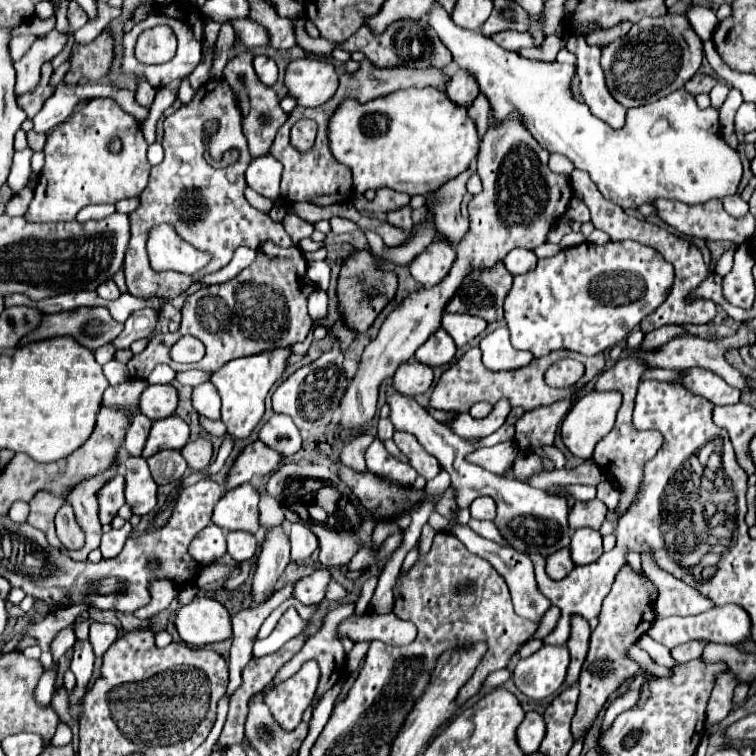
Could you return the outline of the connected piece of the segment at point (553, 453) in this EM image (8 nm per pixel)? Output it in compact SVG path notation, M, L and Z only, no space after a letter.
M544 445L544 455L546 459L550 459L554 463L554 469L562 469L566 465L566 459L564 459L564 453L560 453L556 447L550 447L550 445Z

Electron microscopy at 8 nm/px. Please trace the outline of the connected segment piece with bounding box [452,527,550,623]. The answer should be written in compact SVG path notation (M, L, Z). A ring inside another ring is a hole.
M454 527L452 533L468 547L470 553L480 555L480 557L484 557L486 561L490 561L492 567L504 577L504 581L508 583L510 593L512 593L514 611L516 611L520 617L524 617L524 619L530 619L530 621L534 621L534 623L540 623L542 617L544 617L544 613L546 613L548 607L550 607L550 601L538 591L538 585L536 585L536 579L534 579L534 565L532 565L530 557L524 555L524 553L520 553L520 551L514 551L512 547L504 547L504 545L498 545L498 543L494 543L494 541L488 541L488 539L480 537L478 533L474 533L470 527Z

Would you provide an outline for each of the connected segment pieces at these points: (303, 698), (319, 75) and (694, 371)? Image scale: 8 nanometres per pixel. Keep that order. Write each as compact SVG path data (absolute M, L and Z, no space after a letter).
M308 661L296 675L292 675L266 695L266 705L270 707L274 719L282 729L292 731L302 721L302 715L311 704L314 691L318 689L318 681L318 663Z
M302 57L286 67L284 85L298 105L320 107L338 89L338 73L330 63Z
M692 367L680 371L682 379L680 385L694 395L710 399L714 405L734 405L740 401L740 391L728 385L722 377L712 373L710 369Z

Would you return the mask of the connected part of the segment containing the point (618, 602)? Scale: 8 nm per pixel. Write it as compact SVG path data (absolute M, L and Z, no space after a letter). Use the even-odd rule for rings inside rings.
M628 565L622 567L622 571L618 573L618 579L614 581L612 591L608 593L608 597L602 603L600 623L592 631L590 651L588 651L588 657L584 661L584 667L582 667L582 673L578 679L580 697L578 697L578 709L576 709L574 723L572 723L574 737L588 731L588 727L592 725L594 717L598 715L598 711L602 709L606 699L610 695L614 695L616 689L638 671L638 665L626 657L626 649L632 643L636 643L636 639L642 633L646 633L650 629L650 623L654 621L652 603L656 597L650 597L650 593L654 593L654 591L656 591L654 585L650 581L638 577Z

